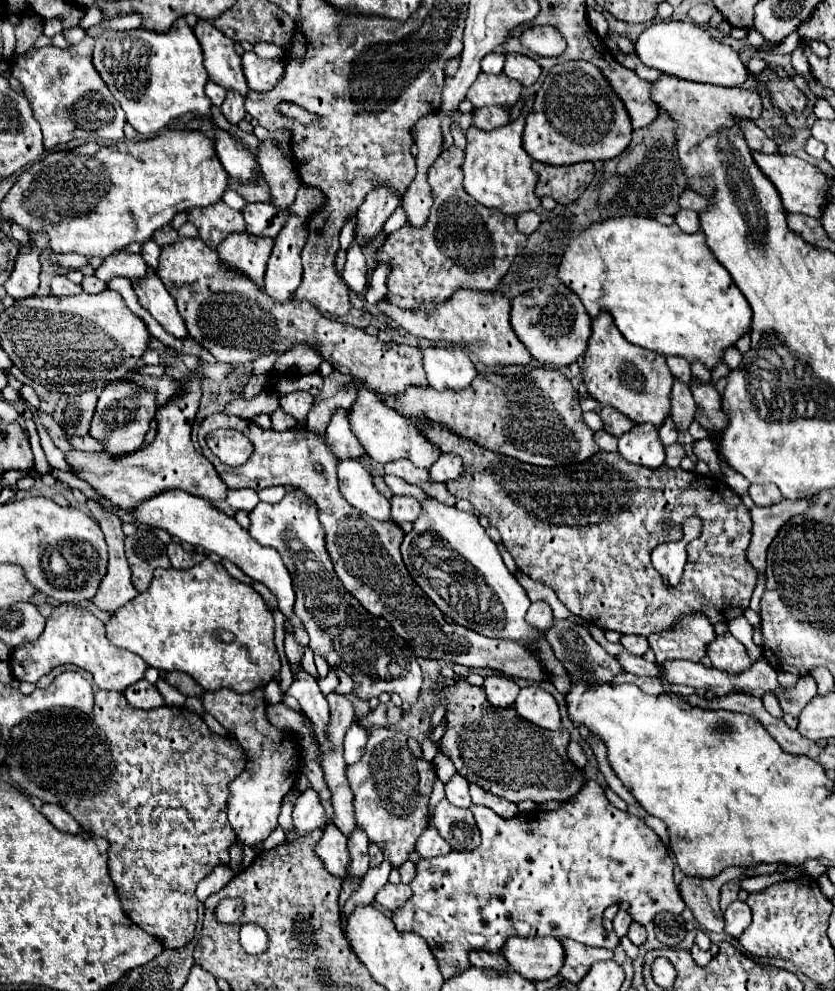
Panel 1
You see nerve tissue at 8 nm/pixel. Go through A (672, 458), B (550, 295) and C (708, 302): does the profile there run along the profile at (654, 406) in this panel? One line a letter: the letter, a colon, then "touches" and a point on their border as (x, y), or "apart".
A: apart
B: touches (589, 337)
C: touches (623, 335)

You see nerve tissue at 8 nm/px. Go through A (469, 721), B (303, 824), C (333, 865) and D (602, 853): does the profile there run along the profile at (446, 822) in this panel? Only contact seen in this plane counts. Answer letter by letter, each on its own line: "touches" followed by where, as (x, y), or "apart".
A: apart
B: apart
C: apart
D: touches (478, 829)

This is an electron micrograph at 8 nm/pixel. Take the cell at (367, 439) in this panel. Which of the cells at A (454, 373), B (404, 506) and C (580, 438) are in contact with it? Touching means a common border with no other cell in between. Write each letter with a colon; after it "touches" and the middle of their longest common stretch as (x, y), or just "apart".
A: apart
B: apart
C: touches (393, 408)

